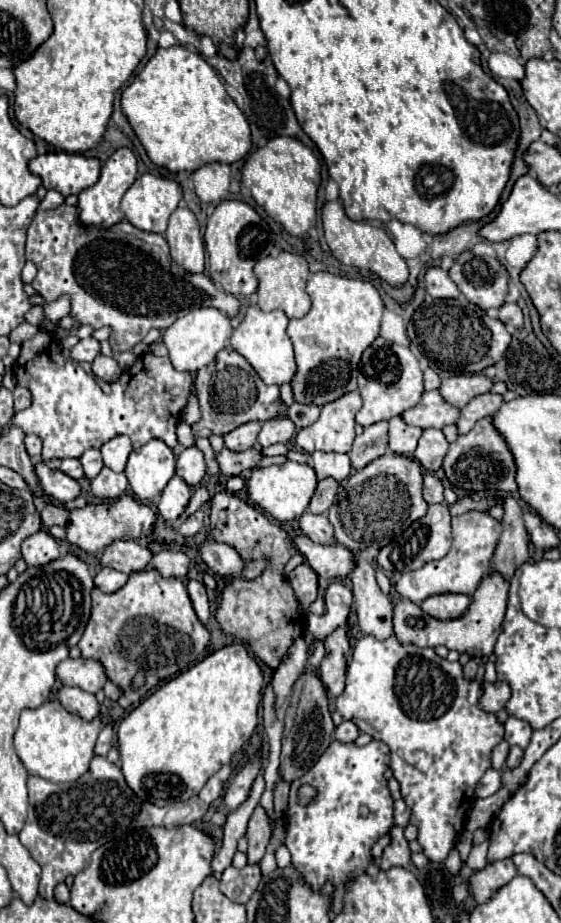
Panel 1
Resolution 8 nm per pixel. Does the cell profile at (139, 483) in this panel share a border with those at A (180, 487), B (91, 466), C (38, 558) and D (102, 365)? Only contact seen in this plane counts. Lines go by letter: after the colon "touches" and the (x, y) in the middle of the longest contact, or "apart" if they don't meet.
A: touches (165, 487)
B: apart
C: apart
D: apart

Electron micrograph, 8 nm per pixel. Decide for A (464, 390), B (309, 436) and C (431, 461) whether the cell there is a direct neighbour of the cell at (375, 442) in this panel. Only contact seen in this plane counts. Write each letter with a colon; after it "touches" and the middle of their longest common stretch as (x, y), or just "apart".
A: apart
B: touches (352, 444)
C: apart

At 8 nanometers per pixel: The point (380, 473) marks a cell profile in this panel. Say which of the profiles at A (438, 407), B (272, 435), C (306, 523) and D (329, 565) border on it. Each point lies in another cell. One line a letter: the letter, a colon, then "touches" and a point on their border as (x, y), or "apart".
A: apart
B: apart
C: touches (331, 526)
D: touches (345, 546)

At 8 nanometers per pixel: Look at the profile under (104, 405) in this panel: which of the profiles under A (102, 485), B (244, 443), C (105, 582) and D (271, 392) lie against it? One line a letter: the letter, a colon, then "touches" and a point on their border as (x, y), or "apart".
A: apart
B: apart
C: apart
D: touches (192, 383)

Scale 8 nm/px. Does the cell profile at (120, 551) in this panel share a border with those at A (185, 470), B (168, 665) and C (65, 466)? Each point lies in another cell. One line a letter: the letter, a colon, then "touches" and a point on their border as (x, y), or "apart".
A: apart
B: touches (139, 570)
C: apart

